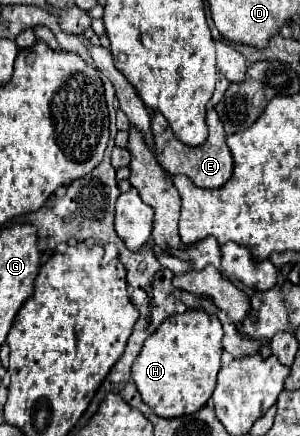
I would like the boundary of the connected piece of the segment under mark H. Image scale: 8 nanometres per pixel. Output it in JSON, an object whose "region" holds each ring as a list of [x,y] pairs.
{"region":[[[203,308],[187,310],[185,314],[173,314],[167,320],[161,322],[161,326],[145,340],[141,354],[135,358],[131,376],[137,384],[137,390],[143,398],[143,402],[163,418],[175,418],[183,414],[193,414],[199,408],[205,406],[205,402],[211,398],[217,382],[217,372],[221,368],[221,338],[223,328],[215,314],[207,314]]]}

